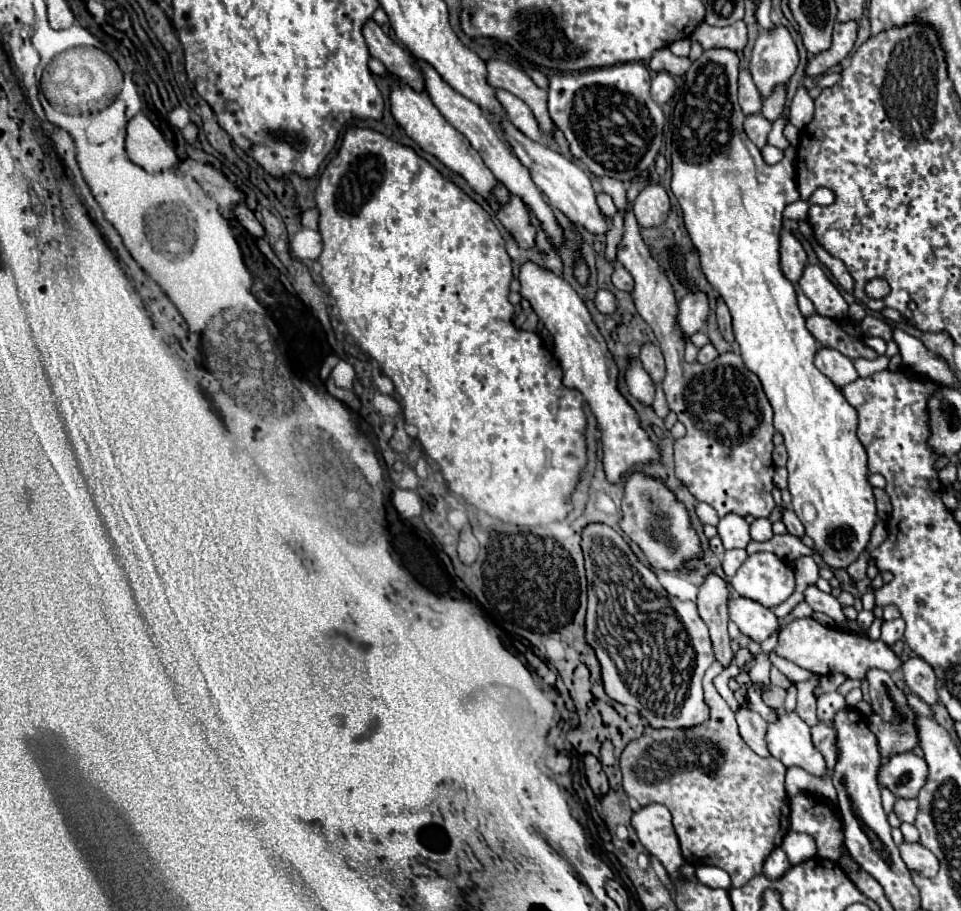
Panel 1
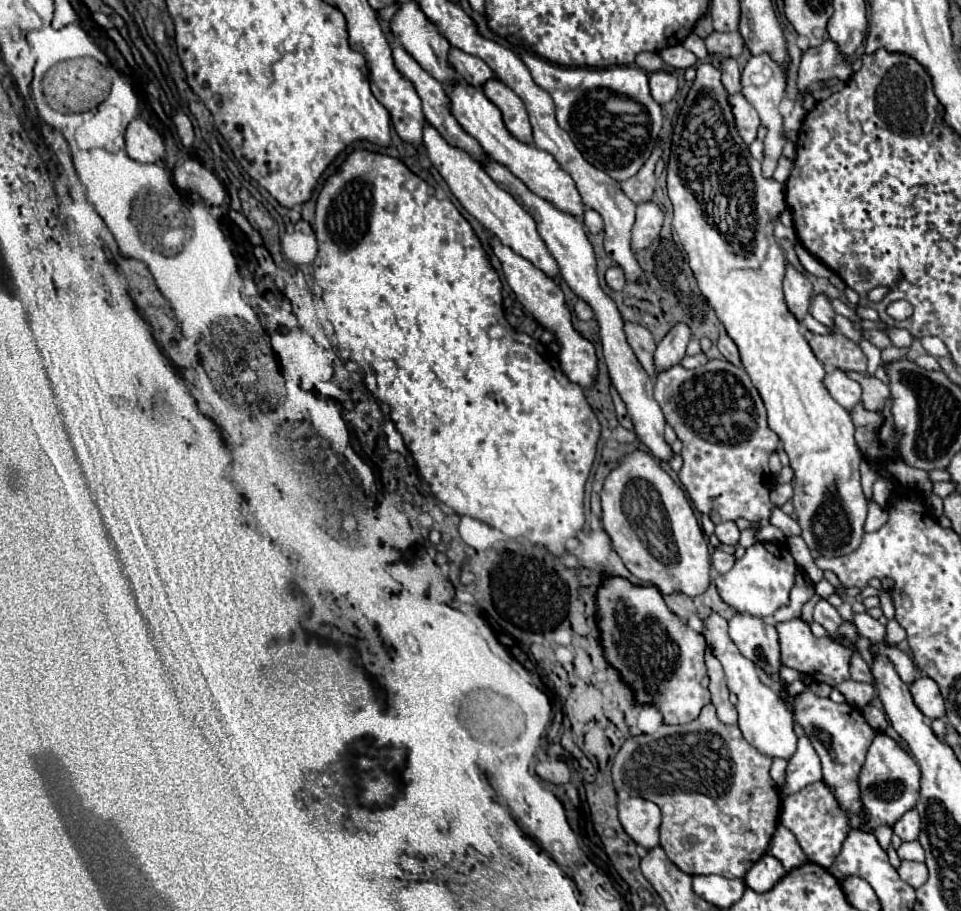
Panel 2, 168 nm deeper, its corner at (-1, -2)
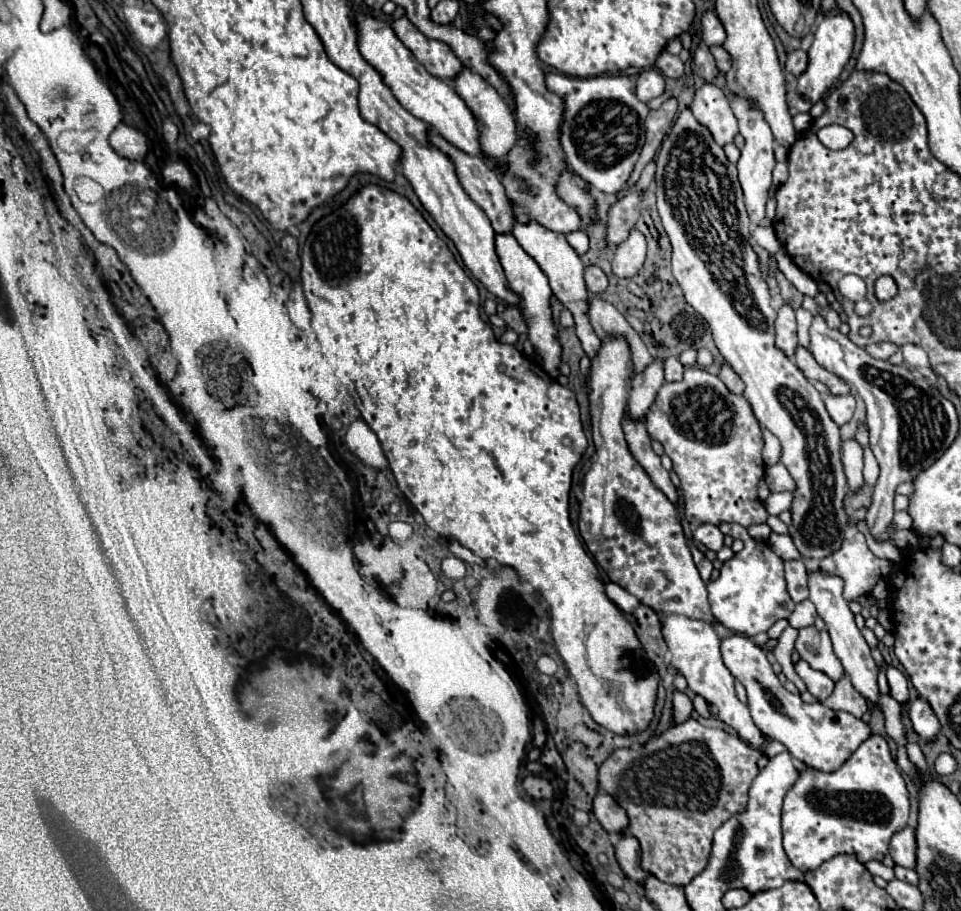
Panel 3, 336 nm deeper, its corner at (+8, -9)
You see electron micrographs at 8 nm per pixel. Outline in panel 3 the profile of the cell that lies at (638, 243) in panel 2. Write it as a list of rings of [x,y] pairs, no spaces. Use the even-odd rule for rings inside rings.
[[[631,229],[629,237],[615,247],[613,273],[617,277],[633,277],[641,269],[645,253],[647,253],[645,235],[639,229]]]

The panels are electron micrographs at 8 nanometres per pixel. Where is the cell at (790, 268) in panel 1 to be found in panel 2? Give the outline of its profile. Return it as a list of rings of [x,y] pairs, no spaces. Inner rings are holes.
[[[786,266],[786,278],[784,278],[784,300],[792,316],[802,322],[812,300],[812,284],[810,280],[798,272],[794,266]]]

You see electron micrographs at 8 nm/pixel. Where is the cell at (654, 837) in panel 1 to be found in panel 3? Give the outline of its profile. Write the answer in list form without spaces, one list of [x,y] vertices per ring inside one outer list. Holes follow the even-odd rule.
[[[603,791],[597,793],[593,801],[593,813],[607,833],[625,833],[627,813],[623,813],[623,807],[611,795]]]

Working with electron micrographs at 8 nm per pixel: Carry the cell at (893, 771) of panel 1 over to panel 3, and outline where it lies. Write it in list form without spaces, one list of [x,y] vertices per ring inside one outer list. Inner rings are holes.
[[[871,735],[859,745],[859,749],[833,773],[805,769],[799,781],[789,789],[783,803],[783,849],[789,861],[801,871],[813,871],[827,859],[841,853],[855,853],[861,863],[869,859],[883,859],[893,833],[901,831],[909,819],[909,791],[901,769],[891,757],[889,745],[883,737]]]

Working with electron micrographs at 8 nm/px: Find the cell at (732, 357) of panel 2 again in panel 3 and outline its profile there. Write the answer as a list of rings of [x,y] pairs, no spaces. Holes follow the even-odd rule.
[[[723,363],[723,365],[721,365],[721,369],[719,369],[719,379],[729,387],[729,391],[733,391],[733,393],[737,393],[737,395],[743,393],[743,389],[745,389],[741,377],[731,369],[729,363]]]

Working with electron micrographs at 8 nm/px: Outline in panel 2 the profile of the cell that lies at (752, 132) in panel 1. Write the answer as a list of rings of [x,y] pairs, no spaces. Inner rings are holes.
[[[728,94],[728,102],[732,106],[732,114],[734,114],[736,130],[740,138],[746,144],[750,144],[752,140],[756,140],[756,132],[760,128],[760,118],[756,110],[748,104],[748,100],[742,94]]]

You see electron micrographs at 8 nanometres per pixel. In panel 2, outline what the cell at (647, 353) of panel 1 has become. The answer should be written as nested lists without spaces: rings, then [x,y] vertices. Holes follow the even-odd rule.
[[[624,322],[624,334],[626,334],[626,340],[628,340],[630,348],[634,350],[638,362],[648,372],[648,376],[654,380],[656,372],[652,366],[652,354],[656,350],[656,342],[654,342],[650,330],[636,324],[636,322]]]

